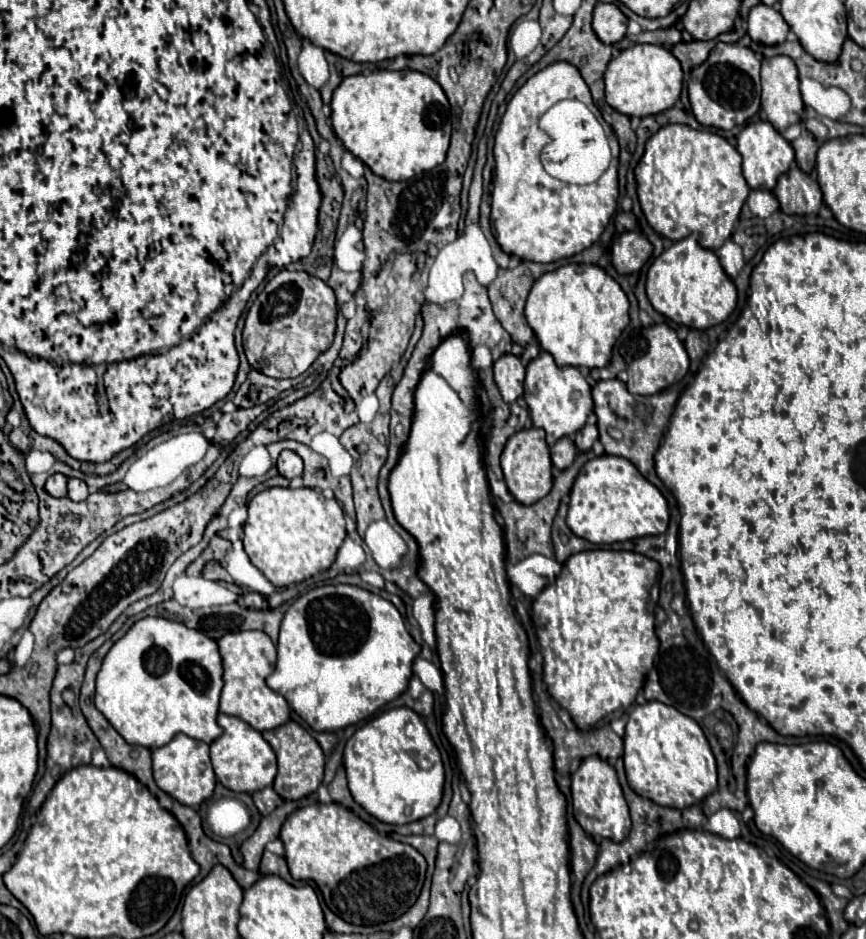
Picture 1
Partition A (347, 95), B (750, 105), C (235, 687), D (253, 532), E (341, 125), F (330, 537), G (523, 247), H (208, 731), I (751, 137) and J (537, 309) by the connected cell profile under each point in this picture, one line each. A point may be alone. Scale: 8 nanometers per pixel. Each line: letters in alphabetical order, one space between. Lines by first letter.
A E
B
C
D F
G
H
I
J

